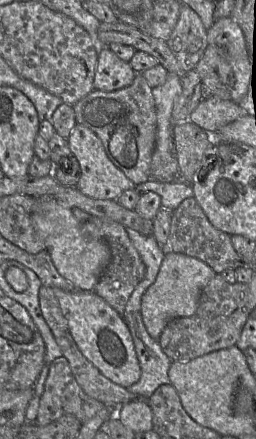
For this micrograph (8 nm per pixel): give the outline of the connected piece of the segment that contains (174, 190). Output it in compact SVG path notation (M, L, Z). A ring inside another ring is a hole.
M149 179L147 182L136 185L141 193L155 192L161 197L161 207L174 211L180 203L189 197L193 197L193 189L191 184L183 180L175 180L173 182L158 182Z

